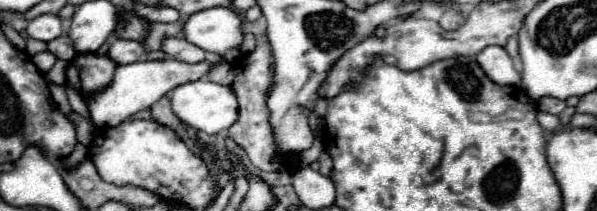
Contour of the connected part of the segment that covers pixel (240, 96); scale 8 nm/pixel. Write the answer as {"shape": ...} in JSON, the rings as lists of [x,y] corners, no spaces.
{"shape":[[[265,33],[259,35],[259,45],[255,47],[255,51],[243,55],[241,59],[237,59],[233,63],[235,67],[235,79],[233,79],[233,85],[231,89],[235,91],[237,95],[237,101],[239,101],[239,119],[227,129],[229,137],[245,149],[247,157],[251,159],[251,163],[261,169],[261,171],[289,171],[289,173],[295,173],[299,169],[299,155],[297,153],[281,153],[279,151],[279,163],[277,163],[277,143],[275,143],[275,137],[273,137],[273,127],[271,127],[271,121],[269,121],[269,107],[267,103],[263,101],[263,93],[267,89],[267,85],[271,83],[271,65],[273,65],[273,51],[269,47],[269,39]]]}

